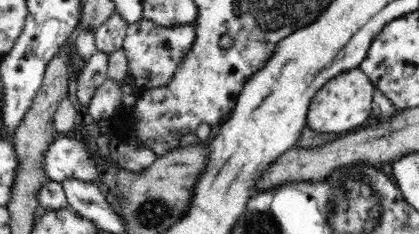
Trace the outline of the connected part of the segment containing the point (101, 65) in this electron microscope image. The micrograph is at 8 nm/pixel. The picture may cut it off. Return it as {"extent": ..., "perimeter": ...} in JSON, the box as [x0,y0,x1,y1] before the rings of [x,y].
{"extent":[75,49,109,108],"perimeter":[[[98,49],[89,59],[86,59],[85,69],[77,77],[75,89],[75,95],[81,106],[86,108],[91,103],[93,92],[109,78],[107,69],[109,69],[109,54],[105,51]]]}

